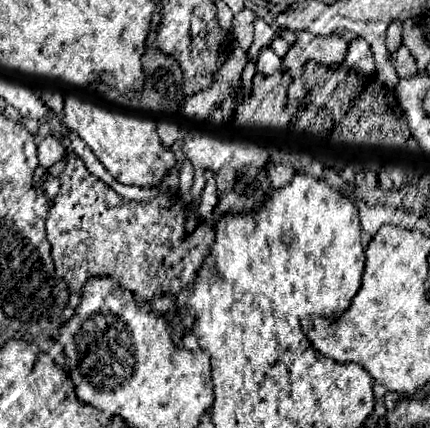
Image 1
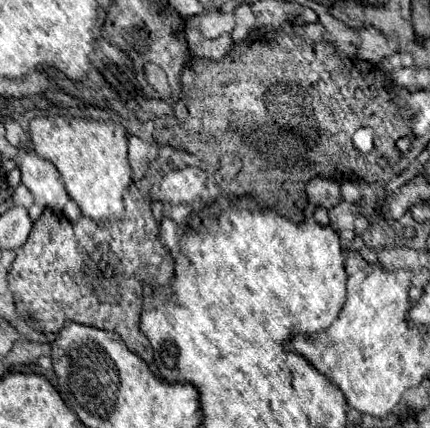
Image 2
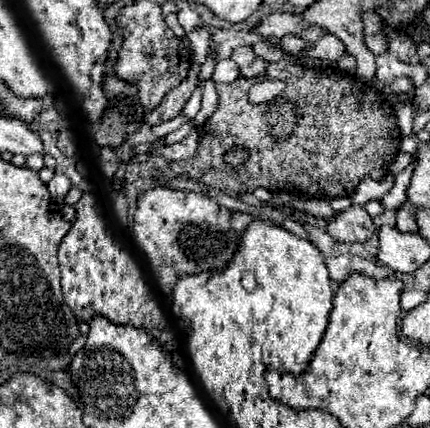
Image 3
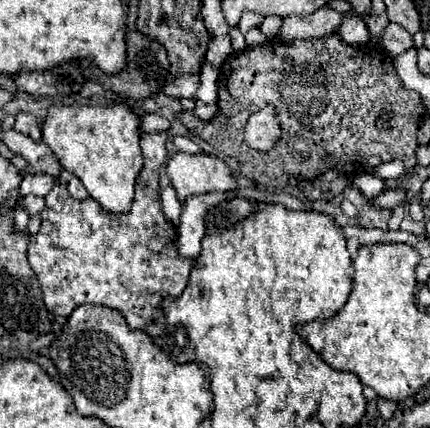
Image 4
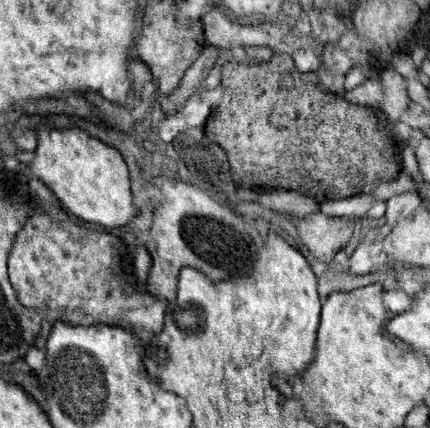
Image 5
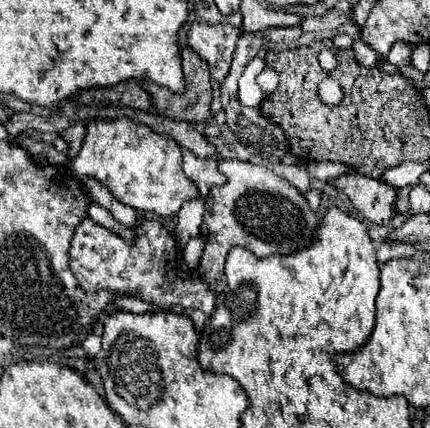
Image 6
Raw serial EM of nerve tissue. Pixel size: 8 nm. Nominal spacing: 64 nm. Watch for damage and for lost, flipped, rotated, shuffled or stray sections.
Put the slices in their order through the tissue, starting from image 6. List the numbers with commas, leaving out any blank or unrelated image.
6, 5, 3, 1, 4, 2

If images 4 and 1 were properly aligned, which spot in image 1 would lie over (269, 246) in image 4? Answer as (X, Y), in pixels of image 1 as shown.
(280, 226)

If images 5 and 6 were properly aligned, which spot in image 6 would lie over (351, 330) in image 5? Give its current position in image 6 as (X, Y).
(410, 296)

